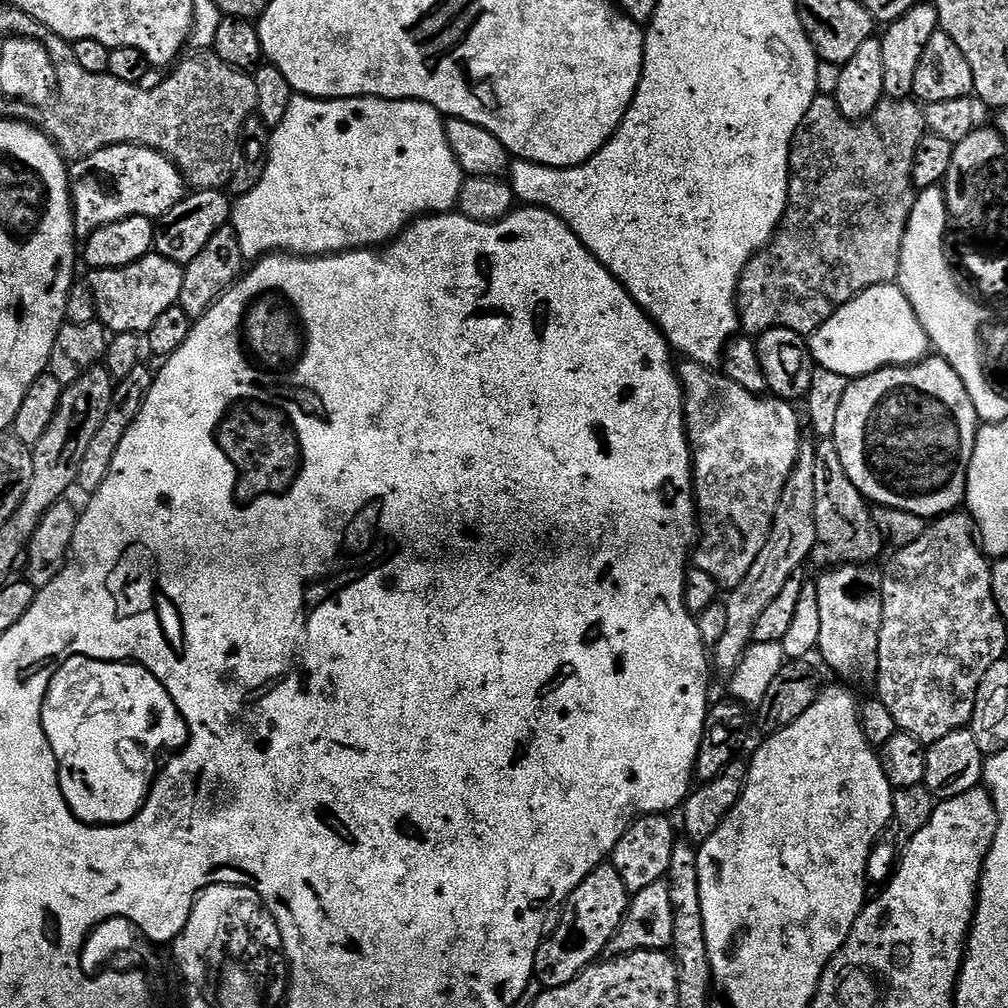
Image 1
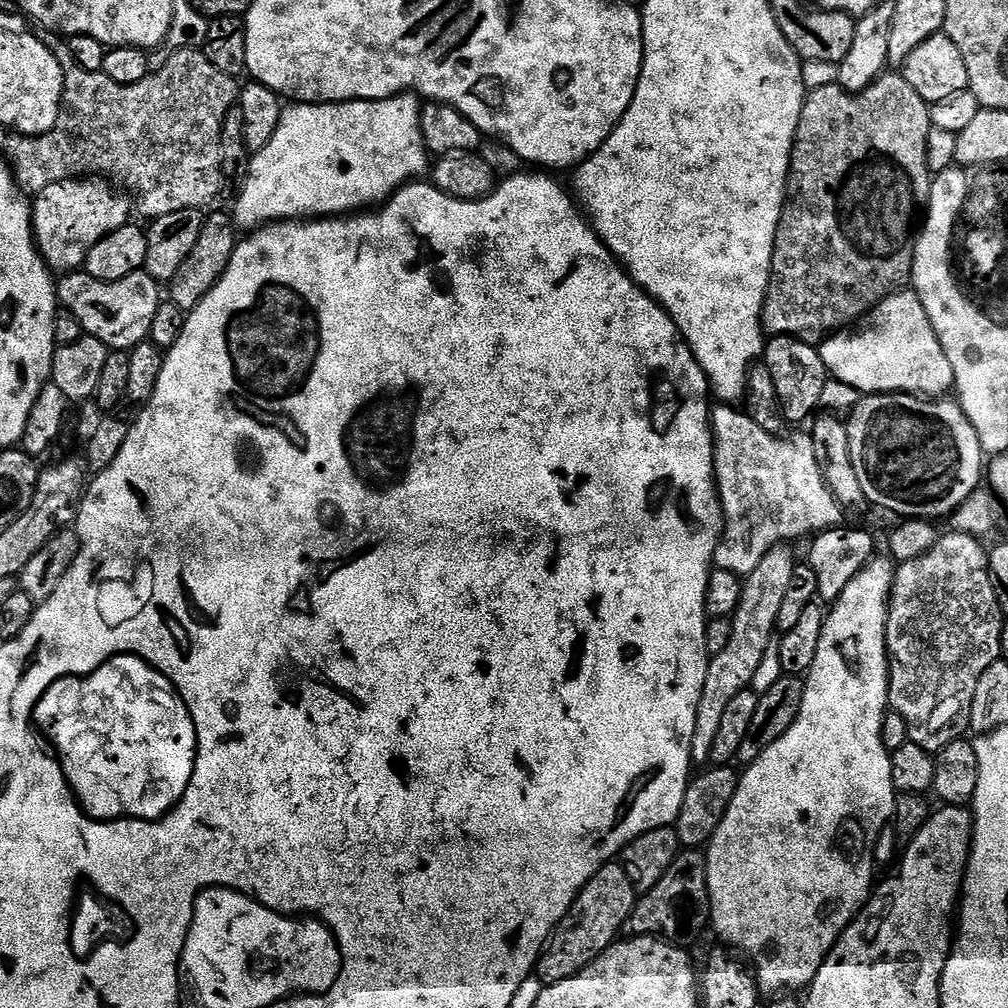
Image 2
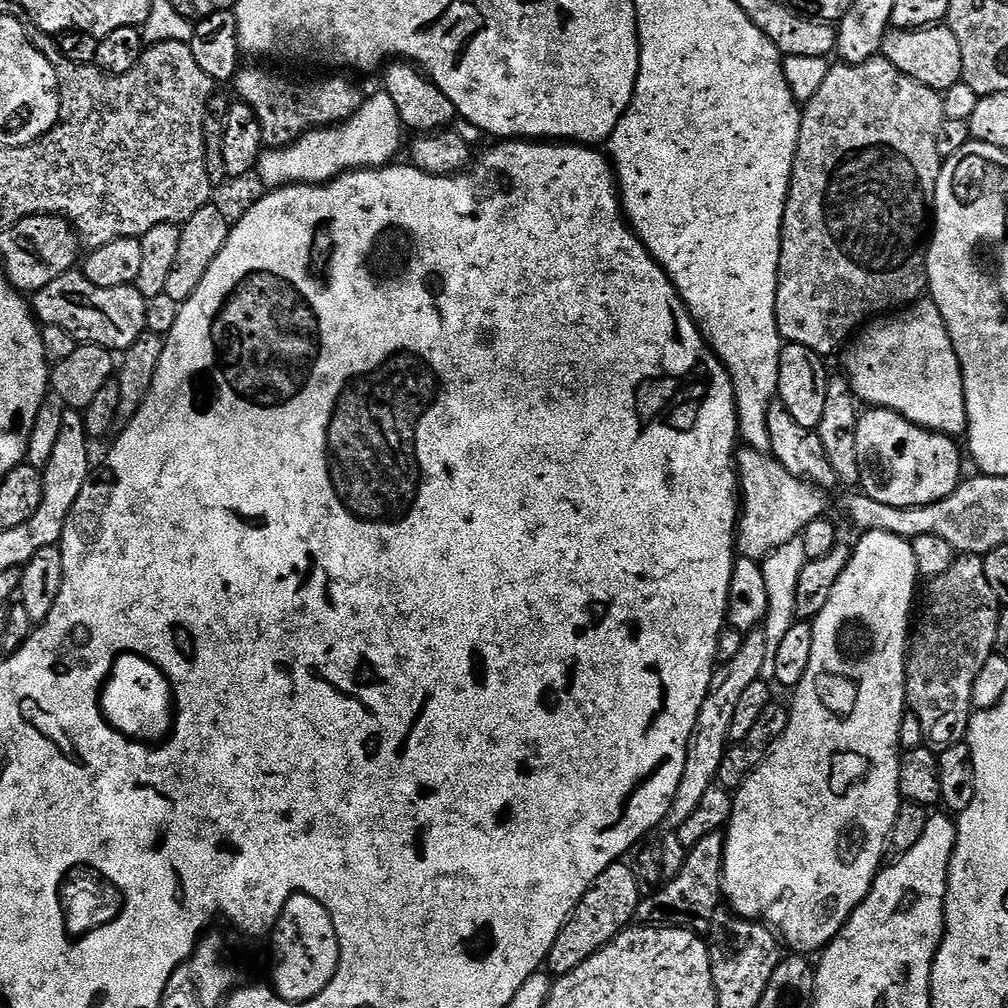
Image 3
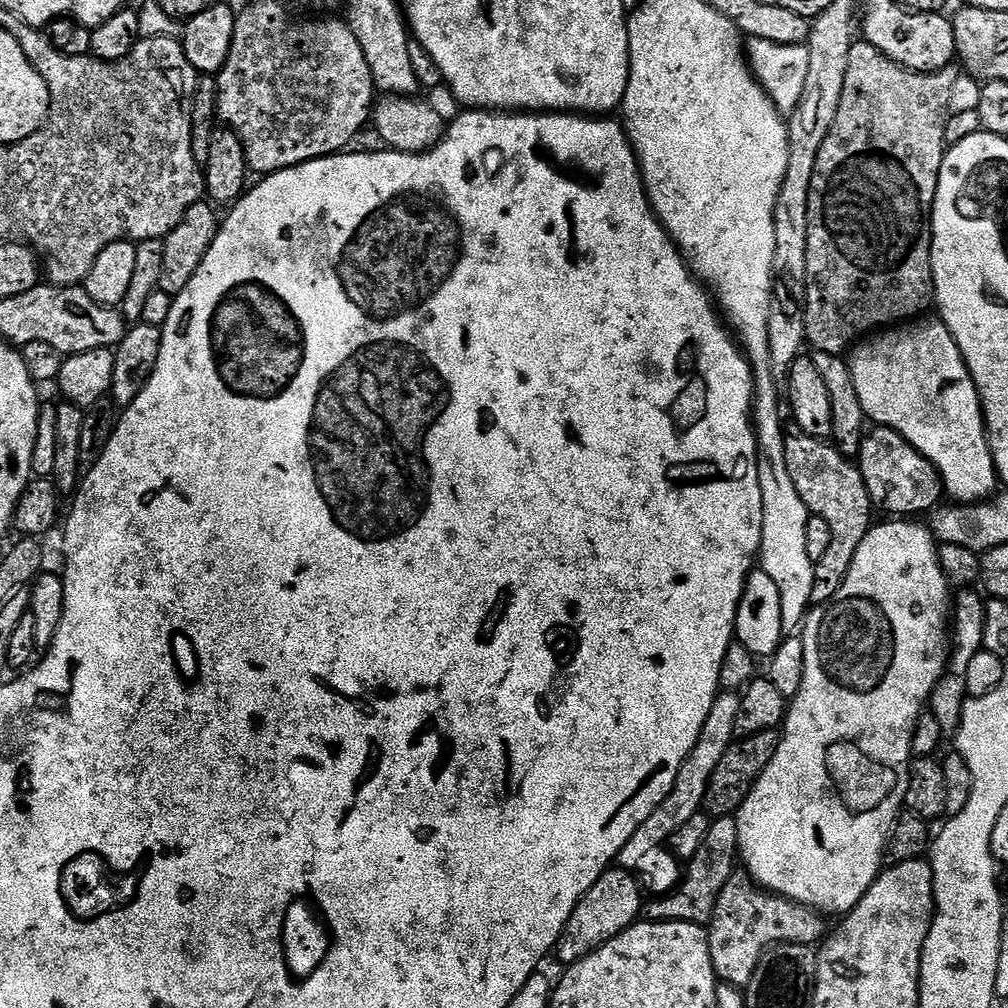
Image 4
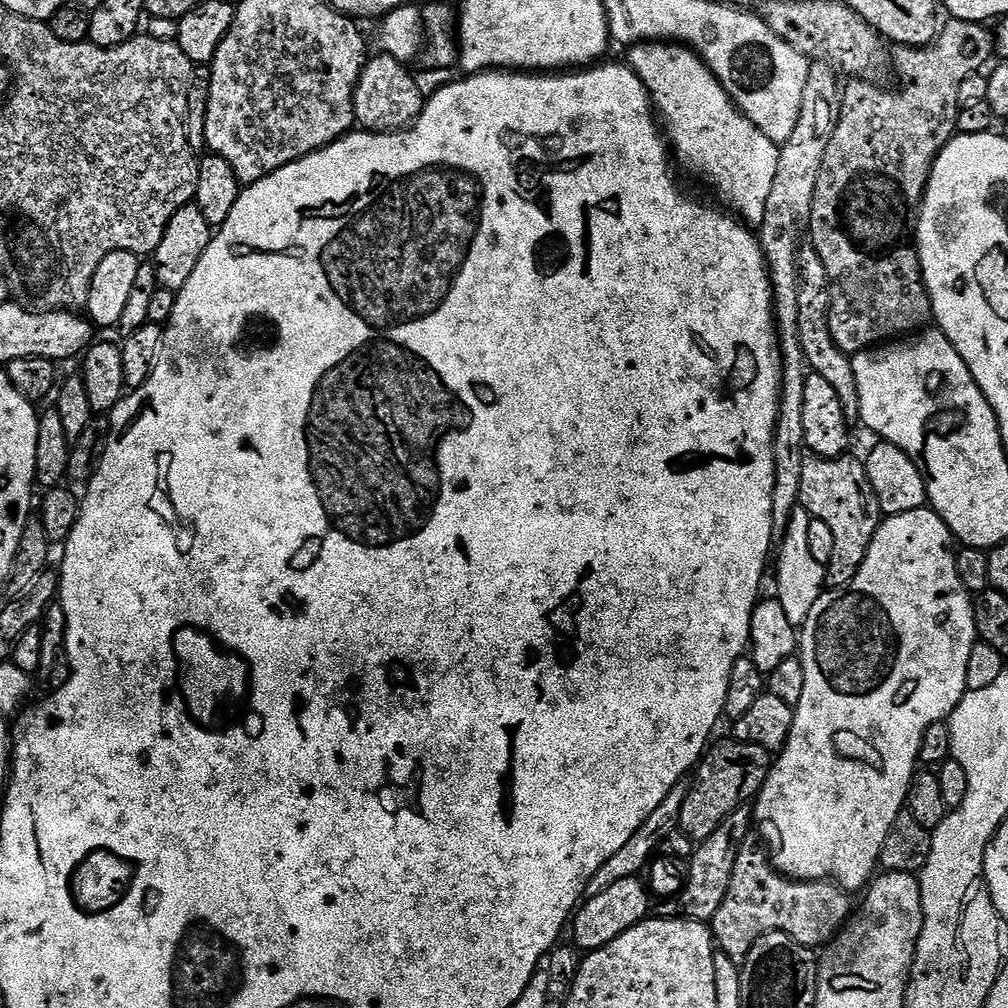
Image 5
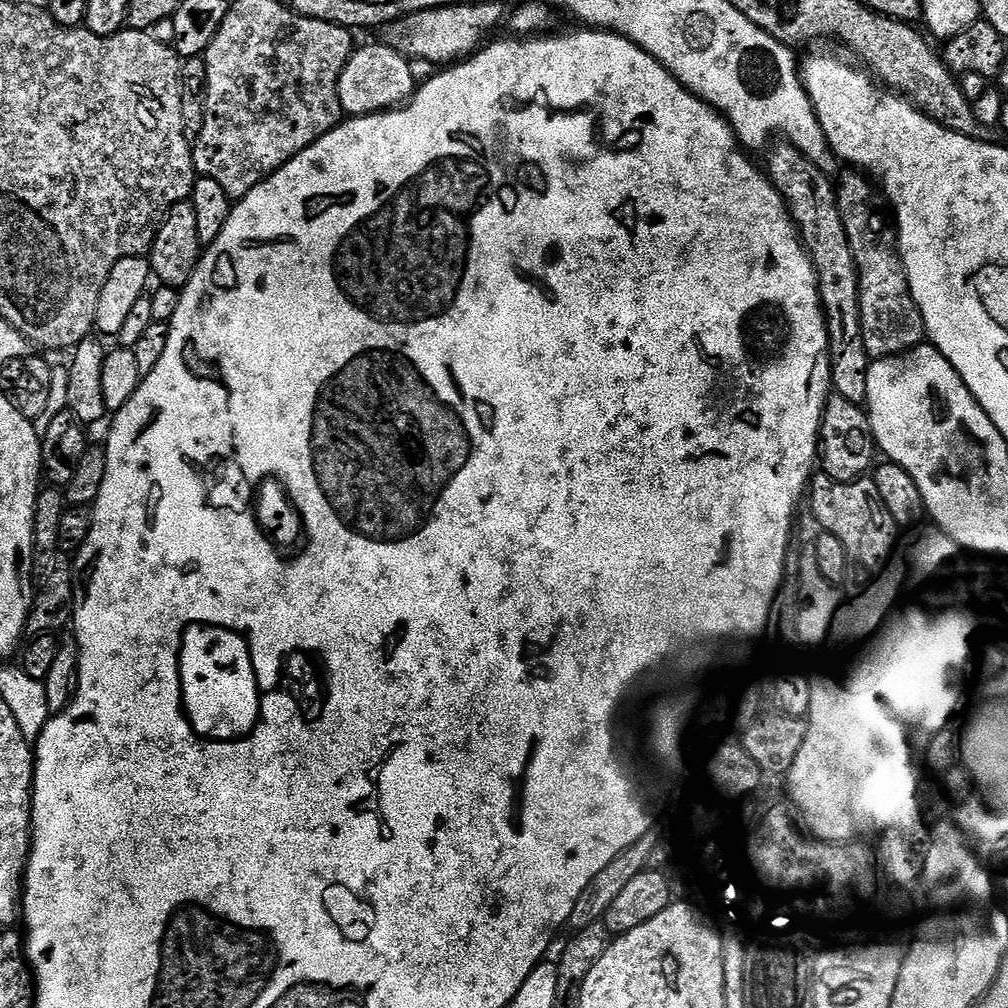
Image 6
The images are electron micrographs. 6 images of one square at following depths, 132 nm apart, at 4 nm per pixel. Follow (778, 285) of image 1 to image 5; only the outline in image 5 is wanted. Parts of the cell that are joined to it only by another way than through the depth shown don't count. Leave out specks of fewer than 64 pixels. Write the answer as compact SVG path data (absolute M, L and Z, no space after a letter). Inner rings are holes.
M949 19L948 25L941 27L936 36L925 47L906 48L896 46L890 52L890 64L894 69L894 76L900 79L900 92L891 92L888 88L882 88L879 83L871 80L849 79L843 85L840 98L840 121L834 130L834 138L830 138L830 146L826 146L826 158L822 158L822 170L818 174L818 186L814 186L814 202L812 203L812 223L810 225L810 244L818 250L822 258L822 266L826 266L828 275L830 302L828 303L828 325L834 342L841 350L849 354L864 351L866 348L874 348L885 342L895 341L905 334L915 333L923 329L924 324L933 319L932 303L928 297L928 291L924 285L924 275L920 265L920 255L916 249L916 222L920 214L920 203L924 201L924 191L928 185L928 175L932 173L932 164L936 157L947 146L948 141L957 135L956 123L958 122L958 89L966 78L977 75L980 68L991 56L994 56L994 36L991 31L987 32L984 24L975 24L965 20Z

